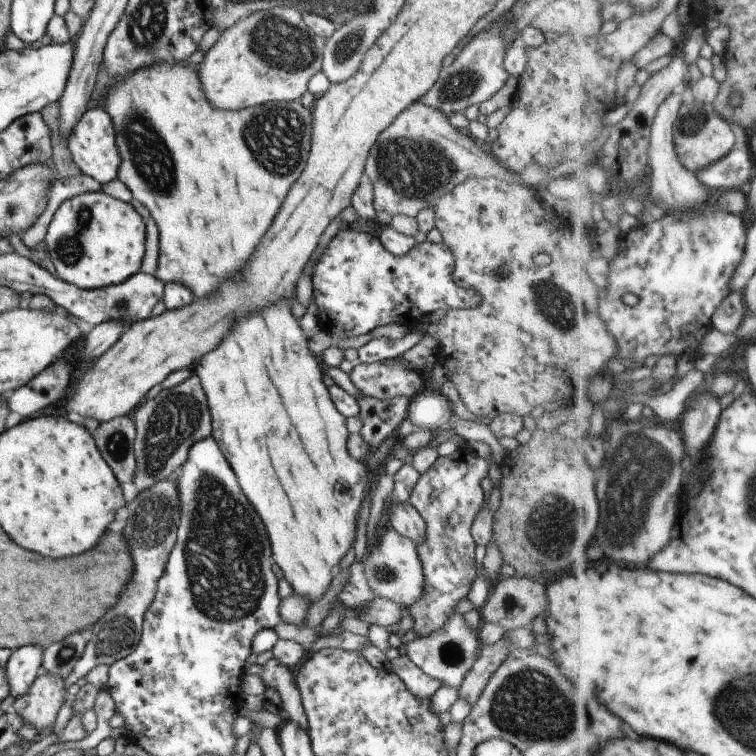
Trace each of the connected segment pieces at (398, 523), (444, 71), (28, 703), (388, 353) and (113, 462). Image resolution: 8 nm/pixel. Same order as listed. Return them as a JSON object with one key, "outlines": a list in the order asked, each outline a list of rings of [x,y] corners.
{"outlines":[[[[407,503],[389,506],[389,524],[396,534],[407,538],[413,545],[424,543],[426,530],[421,516]]],[[[489,27],[471,38],[453,62],[439,70],[437,80],[419,102],[448,118],[453,113],[463,114],[468,106],[493,96],[509,77],[507,70],[502,68],[504,52],[508,47],[504,46],[500,34]]],[[[39,672],[29,689],[19,696],[11,708],[22,723],[41,733],[54,726],[60,706],[69,697],[65,682]]],[[[426,319],[419,322],[418,330],[409,328],[408,332],[398,340],[389,340],[387,338],[371,339],[367,344],[357,350],[358,363],[375,363],[382,361],[397,360],[409,348],[412,348],[420,338],[425,336],[422,328],[426,325]]],[[[124,415],[108,422],[101,422],[90,436],[117,483],[132,482],[136,468],[134,458],[136,431],[130,416]]]]}

